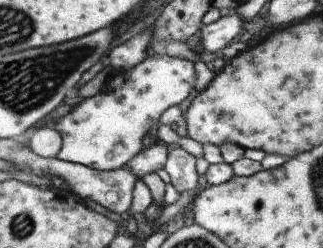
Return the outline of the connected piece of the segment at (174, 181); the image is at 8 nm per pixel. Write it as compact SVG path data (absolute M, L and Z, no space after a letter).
M181 147L169 149L164 169L169 175L169 183L177 193L187 193L197 189L196 158Z

